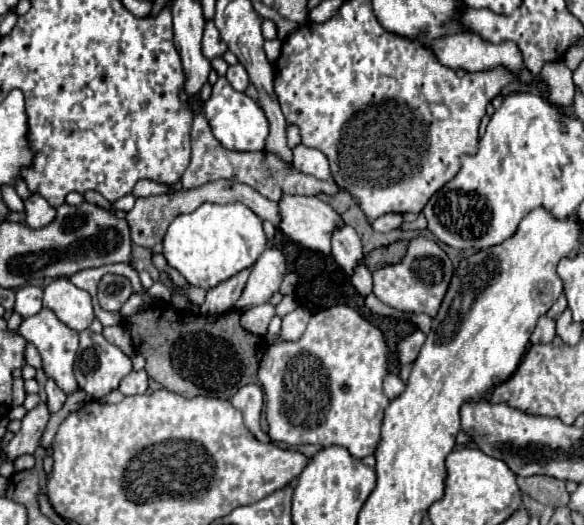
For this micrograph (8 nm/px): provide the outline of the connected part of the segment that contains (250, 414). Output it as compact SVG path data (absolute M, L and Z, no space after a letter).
M246 384L246 386L242 386L242 388L230 398L230 402L232 402L234 408L238 408L238 410L242 412L246 428L248 428L260 442L268 442L268 440L270 440L268 434L262 432L262 428L260 428L262 398L264 398L264 394L262 394L262 388L260 388L260 386L256 386L256 384Z

